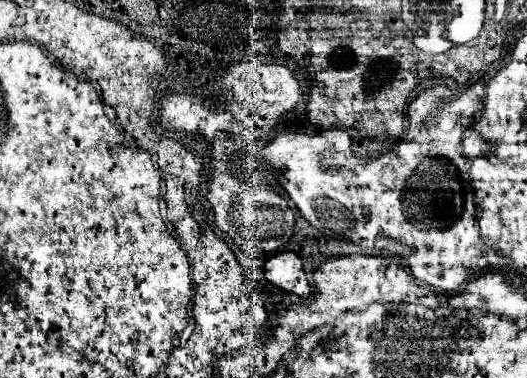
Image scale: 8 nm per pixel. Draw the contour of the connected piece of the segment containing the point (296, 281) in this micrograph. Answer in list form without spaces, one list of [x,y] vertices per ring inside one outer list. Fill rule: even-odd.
[[[280,251],[272,255],[264,265],[264,275],[268,283],[286,293],[294,293],[298,297],[310,297],[312,293],[302,261],[294,251]]]

